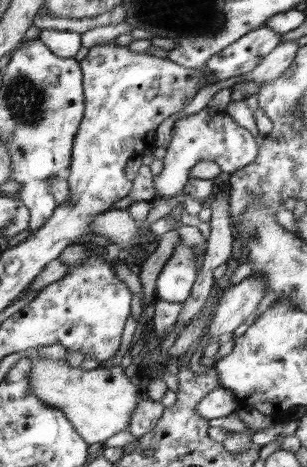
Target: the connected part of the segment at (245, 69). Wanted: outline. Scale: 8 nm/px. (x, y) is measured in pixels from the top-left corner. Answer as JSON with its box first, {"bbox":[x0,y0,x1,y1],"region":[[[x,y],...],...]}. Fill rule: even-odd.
{"bbox":[206,25,282,81],"region":[[[263,25],[216,53],[208,60],[206,67],[218,81],[253,72],[263,57],[278,47],[280,41],[282,35],[277,30]]]}

